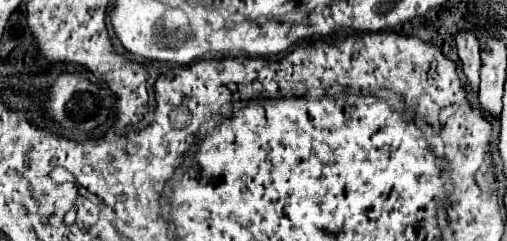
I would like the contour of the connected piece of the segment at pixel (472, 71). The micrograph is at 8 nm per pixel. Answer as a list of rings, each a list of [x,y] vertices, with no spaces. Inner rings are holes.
[[[460,31],[456,35],[456,47],[458,47],[458,55],[462,61],[462,69],[464,75],[468,77],[470,89],[478,91],[478,83],[480,83],[480,47],[478,47],[478,39],[472,31]]]

